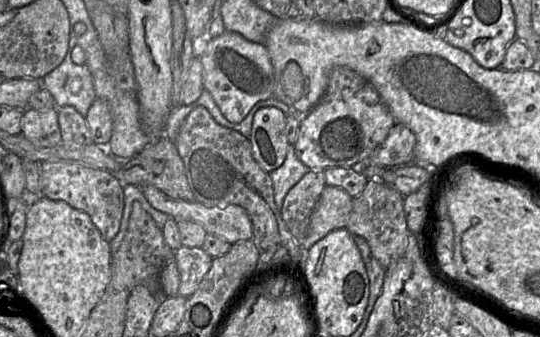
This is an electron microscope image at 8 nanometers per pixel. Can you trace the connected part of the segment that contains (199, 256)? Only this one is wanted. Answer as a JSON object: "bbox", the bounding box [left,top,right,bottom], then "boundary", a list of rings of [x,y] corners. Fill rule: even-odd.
{"bbox":[174,246,213,298],"boundary":[[[182,246],[174,254],[180,273],[178,295],[183,298],[189,298],[195,293],[208,273],[213,258],[201,247],[189,248]]]}

